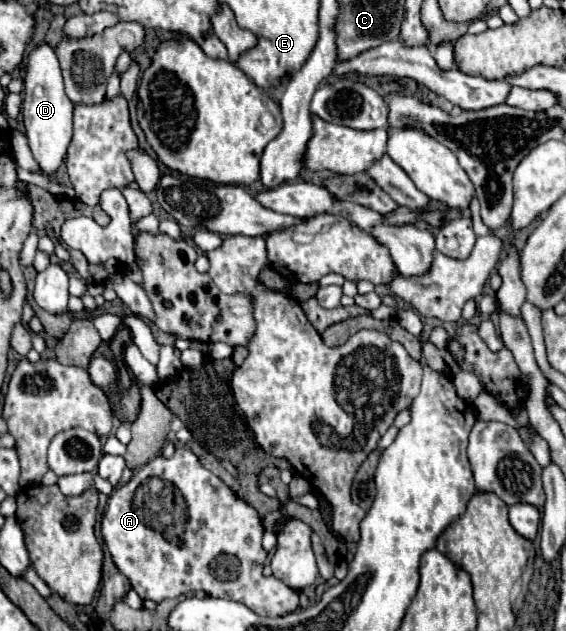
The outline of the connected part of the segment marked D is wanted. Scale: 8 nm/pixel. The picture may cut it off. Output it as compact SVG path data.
M50 45L36 47L28 57L22 115L24 115L28 147L32 151L34 161L38 163L38 173L48 177L50 181L56 181L58 167L64 163L66 149L72 139L72 111L74 111L74 103L64 93L62 71L56 53L52 51Z

